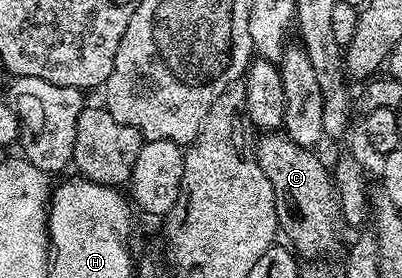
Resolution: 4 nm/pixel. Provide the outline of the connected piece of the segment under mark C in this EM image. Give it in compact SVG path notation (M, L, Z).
M268 131L260 142L255 142L254 152L258 159L258 167L270 179L270 187L274 187L274 203L276 204L276 224L279 232L288 236L287 244L301 258L324 259L340 245L340 201L336 197L333 174L319 161L313 150L304 149L289 139L283 131Z

